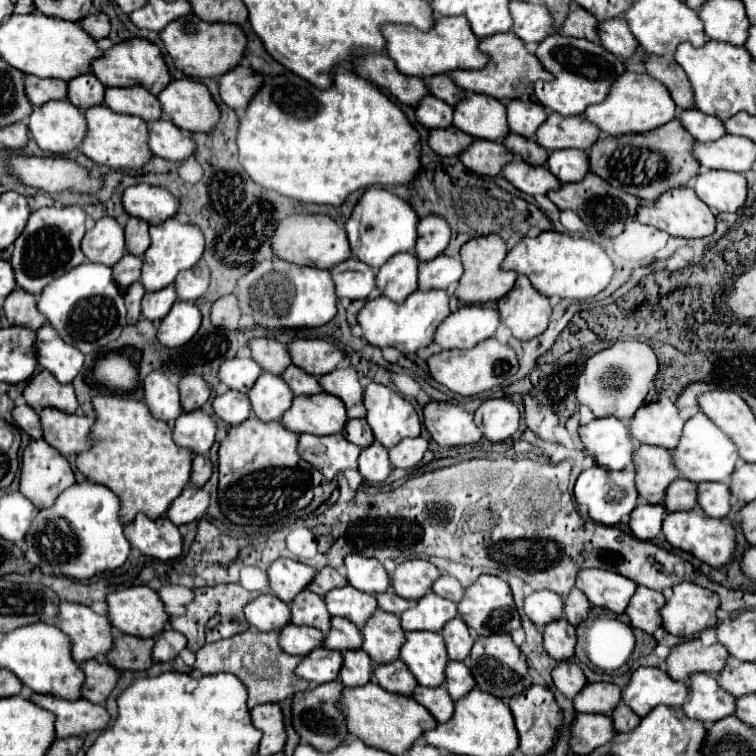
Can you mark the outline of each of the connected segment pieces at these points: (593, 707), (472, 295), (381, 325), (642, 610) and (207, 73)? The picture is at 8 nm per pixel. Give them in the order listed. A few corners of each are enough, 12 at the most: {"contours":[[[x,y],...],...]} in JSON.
{"contours":[[[587,683],[573,697],[579,713],[611,715],[621,689]],[[499,235],[461,247],[465,303],[499,301],[517,273],[501,269],[507,245]],[[449,293],[381,295],[357,319],[375,347],[405,355],[435,341]],[[639,585],[627,617],[631,625],[653,633],[661,623],[665,597]],[[191,17],[159,33],[187,77],[217,77],[239,63],[247,39],[237,25]]]}

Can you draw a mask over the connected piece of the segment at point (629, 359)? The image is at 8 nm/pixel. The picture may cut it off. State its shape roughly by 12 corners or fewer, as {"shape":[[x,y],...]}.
{"shape":[[617,341],[587,359],[577,399],[629,419],[659,365],[649,345]]}

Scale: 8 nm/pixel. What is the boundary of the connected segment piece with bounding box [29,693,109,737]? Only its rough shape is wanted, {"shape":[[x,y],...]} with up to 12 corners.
{"shape":[[33,693],[35,705],[55,715],[57,737],[101,731],[103,705]]}

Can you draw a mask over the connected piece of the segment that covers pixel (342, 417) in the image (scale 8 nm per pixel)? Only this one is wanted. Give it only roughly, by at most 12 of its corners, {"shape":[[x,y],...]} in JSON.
{"shape":[[329,393],[295,397],[287,429],[337,435],[345,403]]}

